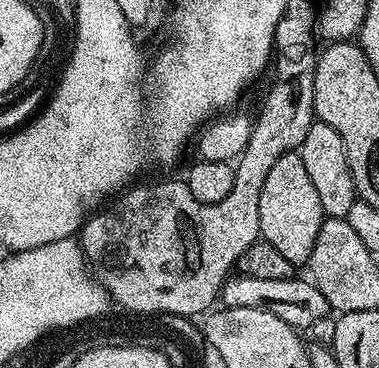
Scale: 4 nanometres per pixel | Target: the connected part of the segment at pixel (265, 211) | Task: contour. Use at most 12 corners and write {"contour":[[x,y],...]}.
{"contour":[[299,151],[258,198],[263,243],[307,265],[326,217]]}

